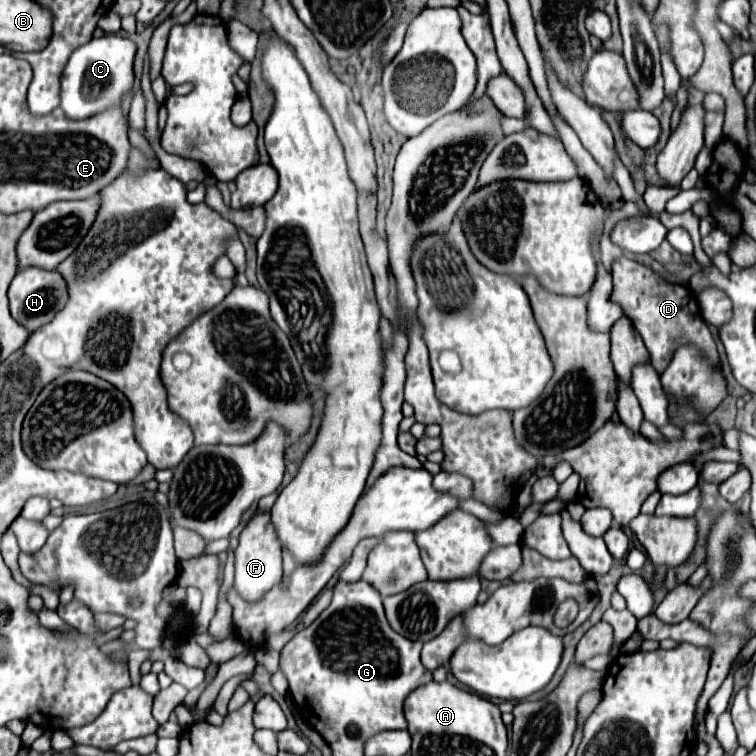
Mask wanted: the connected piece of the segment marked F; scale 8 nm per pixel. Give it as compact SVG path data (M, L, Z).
M255 513L251 521L239 535L239 545L235 549L235 589L247 601L259 601L275 583L281 581L283 567L281 567L281 543L271 523L271 515Z

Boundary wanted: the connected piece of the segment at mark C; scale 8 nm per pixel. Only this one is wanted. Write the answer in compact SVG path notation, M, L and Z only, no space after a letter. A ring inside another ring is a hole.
M103 35L75 49L61 77L61 109L65 115L71 119L87 119L119 105L133 89L135 53L137 45L119 35Z

